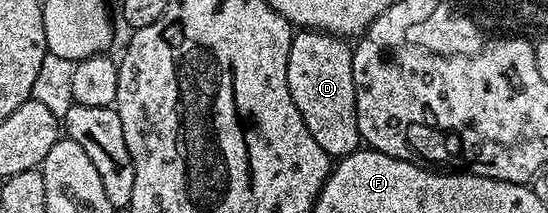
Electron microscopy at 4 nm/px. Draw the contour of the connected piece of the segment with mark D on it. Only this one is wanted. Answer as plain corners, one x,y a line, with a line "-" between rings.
300,29
293,34
290,45
290,97
294,97
294,105
298,105
298,113
302,113
306,129
310,129
310,137
314,137
330,157
350,155
362,143
356,120
353,48
344,43
347,42
339,35

